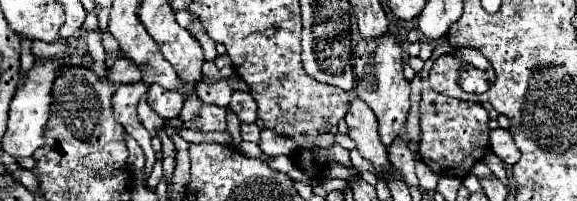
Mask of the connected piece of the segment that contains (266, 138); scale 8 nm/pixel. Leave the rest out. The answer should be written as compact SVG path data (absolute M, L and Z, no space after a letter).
M265 128L265 130L261 132L261 142L259 142L259 146L261 146L261 150L263 150L267 156L277 156L277 154L291 156L291 154L295 154L295 150L297 150L297 144L295 144L293 138L289 138L289 136L279 136L279 134L275 134L275 132L269 130L269 128Z

